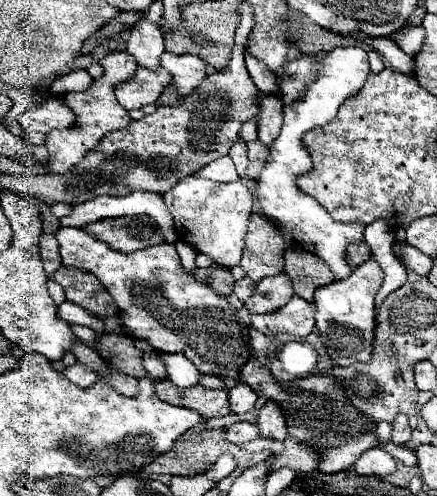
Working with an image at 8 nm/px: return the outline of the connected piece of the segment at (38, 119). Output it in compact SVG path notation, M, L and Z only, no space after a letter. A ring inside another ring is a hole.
M47 96L41 106L33 110L25 110L19 118L21 126L25 130L37 130L37 132L51 132L51 130L61 130L75 126L77 116L75 112L63 102L59 96Z

